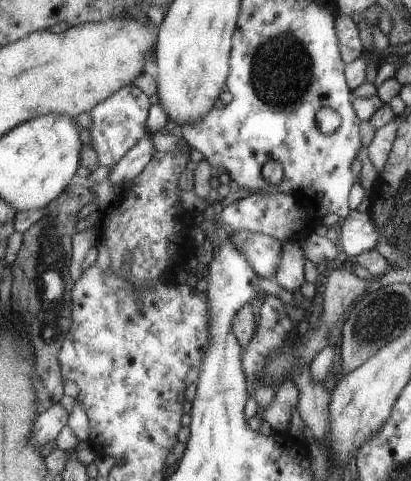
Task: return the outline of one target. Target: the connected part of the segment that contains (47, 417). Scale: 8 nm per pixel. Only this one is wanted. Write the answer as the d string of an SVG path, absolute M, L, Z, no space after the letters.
M59 403L52 404L50 409L41 413L36 418L34 429L32 429L32 445L44 445L54 441L58 433L67 426L68 414Z

